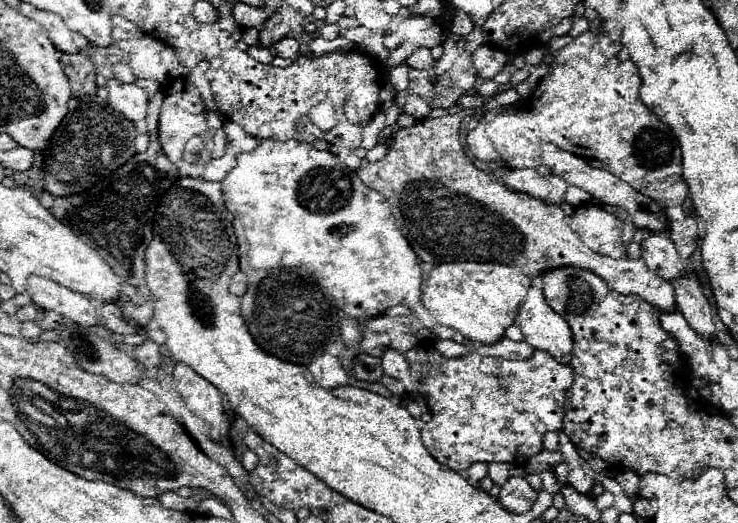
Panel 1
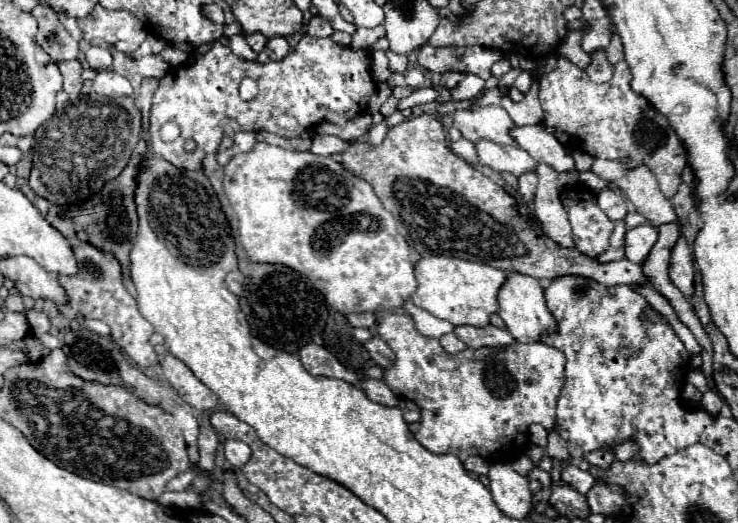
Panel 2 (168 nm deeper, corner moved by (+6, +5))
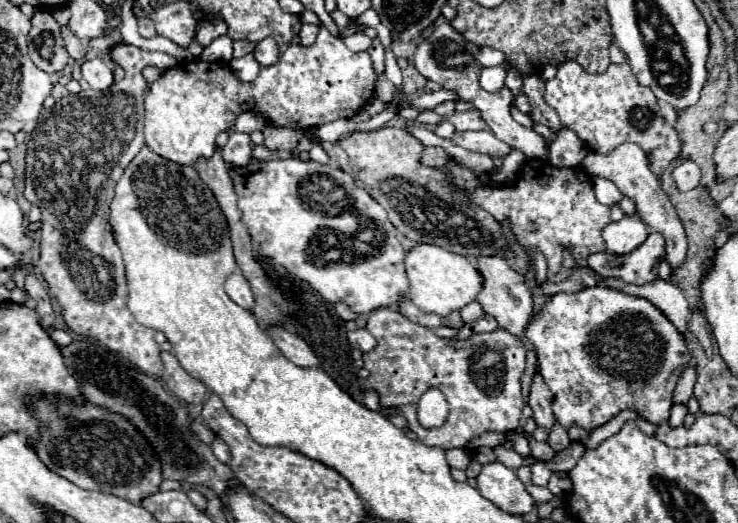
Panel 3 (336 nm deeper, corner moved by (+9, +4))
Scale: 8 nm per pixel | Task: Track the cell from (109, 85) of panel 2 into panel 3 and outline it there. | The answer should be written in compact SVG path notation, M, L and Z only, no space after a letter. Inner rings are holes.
M86 60L82 64L82 78L90 84L92 90L102 90L102 92L106 92L114 84L112 68L102 60Z

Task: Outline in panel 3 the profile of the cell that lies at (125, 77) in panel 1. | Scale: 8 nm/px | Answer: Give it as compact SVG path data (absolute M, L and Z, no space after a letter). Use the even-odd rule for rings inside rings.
M66 24L62 26L62 36L64 36L64 42L66 42L68 54L70 54L74 60L84 60L84 58L86 58L86 46L66 28Z

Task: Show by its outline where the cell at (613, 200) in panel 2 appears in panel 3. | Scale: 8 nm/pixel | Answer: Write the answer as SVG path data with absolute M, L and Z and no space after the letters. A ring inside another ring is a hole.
M594 178L594 194L596 194L596 200L606 206L614 206L622 200L620 190L606 178Z

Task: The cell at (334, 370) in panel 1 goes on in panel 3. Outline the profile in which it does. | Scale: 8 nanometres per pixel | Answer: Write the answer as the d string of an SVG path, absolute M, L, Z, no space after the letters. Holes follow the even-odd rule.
M268 328L268 334L272 336L272 340L280 348L280 352L296 366L302 366L302 368L320 366L320 360L316 358L312 348L298 334L292 334L284 328Z

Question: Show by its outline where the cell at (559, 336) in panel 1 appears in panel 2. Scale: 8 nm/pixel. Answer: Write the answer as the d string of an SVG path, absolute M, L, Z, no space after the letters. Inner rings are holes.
M509 273L503 287L499 289L497 301L499 301L499 317L503 319L507 331L519 343L535 343L539 339L541 331L553 331L555 329L555 319L545 305L543 289L535 277Z

